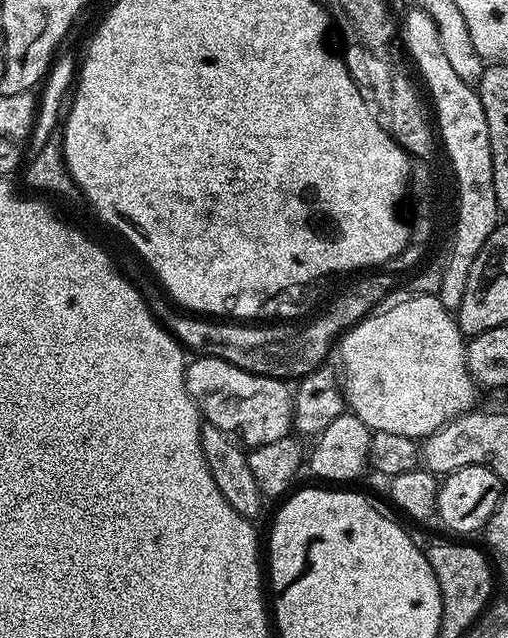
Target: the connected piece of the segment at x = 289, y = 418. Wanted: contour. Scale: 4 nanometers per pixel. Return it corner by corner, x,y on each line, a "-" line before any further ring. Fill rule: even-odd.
199,355
187,365
187,392
206,422
234,437
244,448
288,438
292,430
295,401
292,388
282,379
254,375
224,359

